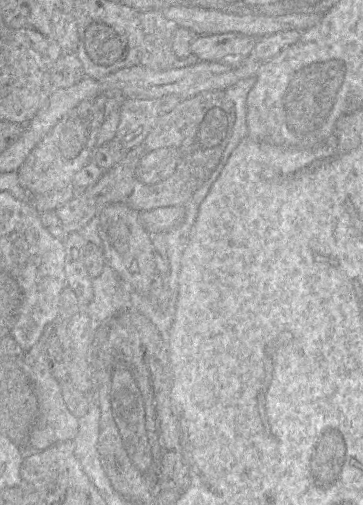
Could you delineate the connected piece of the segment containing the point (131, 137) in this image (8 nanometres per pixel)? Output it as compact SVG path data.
M125 99L115 138L131 150L145 140L160 116L159 99Z

